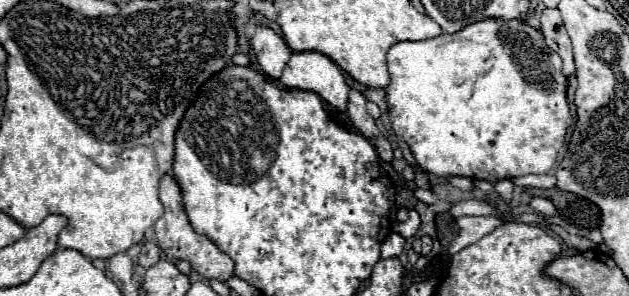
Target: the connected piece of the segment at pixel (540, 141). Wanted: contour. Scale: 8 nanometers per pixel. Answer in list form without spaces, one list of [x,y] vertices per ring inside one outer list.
[[[481,20],[477,24],[465,26],[461,32],[455,34],[441,34],[431,40],[421,40],[421,42],[397,42],[389,52],[387,52],[387,68],[391,74],[391,84],[385,88],[387,94],[387,104],[389,104],[389,118],[391,126],[397,136],[401,136],[407,144],[411,154],[415,156],[417,164],[425,170],[431,172],[439,178],[449,178],[449,176],[467,176],[473,180],[489,180],[489,182],[499,182],[505,178],[515,178],[515,176],[525,176],[525,174],[547,174],[557,160],[557,152],[565,144],[565,134],[571,124],[571,114],[569,114],[569,104],[567,104],[567,80],[561,76],[561,58],[555,52],[549,52],[549,48],[543,42],[541,32],[531,28],[529,24],[517,24],[517,20],[505,22],[505,20]]]

